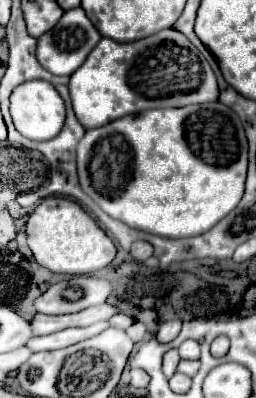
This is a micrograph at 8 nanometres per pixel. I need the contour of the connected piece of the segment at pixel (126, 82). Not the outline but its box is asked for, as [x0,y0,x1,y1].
[68,29,218,129]

